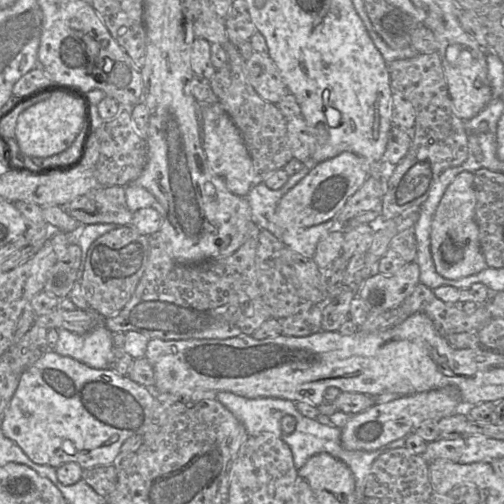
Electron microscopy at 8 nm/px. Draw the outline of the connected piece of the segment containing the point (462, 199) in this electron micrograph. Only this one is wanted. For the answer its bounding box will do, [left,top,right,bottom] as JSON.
[430,173,486,280]

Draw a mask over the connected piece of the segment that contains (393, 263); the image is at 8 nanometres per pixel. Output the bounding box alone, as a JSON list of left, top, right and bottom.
[379,229,417,275]

